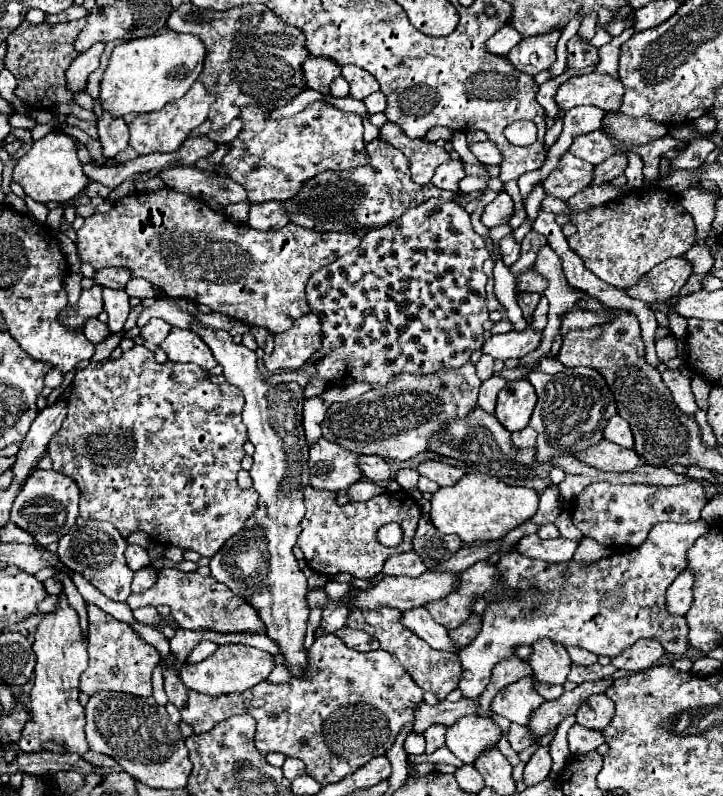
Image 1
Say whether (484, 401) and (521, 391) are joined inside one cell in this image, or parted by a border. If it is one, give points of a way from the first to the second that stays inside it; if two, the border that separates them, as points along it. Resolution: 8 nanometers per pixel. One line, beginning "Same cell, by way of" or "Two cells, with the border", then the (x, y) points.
Two cells, with the border (494, 413), (499, 392), (503, 388), (505, 388), (508, 381)

